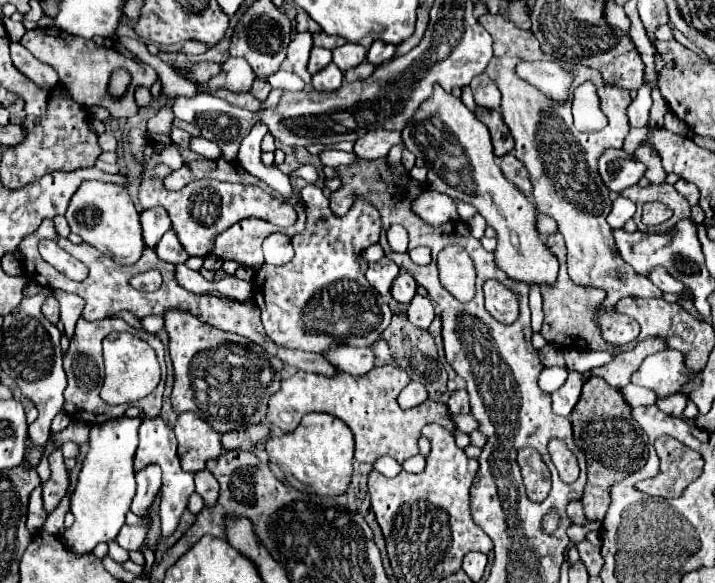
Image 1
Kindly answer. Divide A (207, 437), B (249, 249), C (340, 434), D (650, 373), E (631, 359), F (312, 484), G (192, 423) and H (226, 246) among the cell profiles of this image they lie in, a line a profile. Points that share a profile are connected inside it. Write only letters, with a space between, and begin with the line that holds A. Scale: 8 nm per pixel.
A G
B H
C F
D
E

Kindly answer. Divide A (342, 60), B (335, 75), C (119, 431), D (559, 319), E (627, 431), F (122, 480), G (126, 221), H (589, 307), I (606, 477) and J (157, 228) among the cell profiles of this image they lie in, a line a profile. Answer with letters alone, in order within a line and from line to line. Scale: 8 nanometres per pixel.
A
B
C F
D H
E I
G
J

